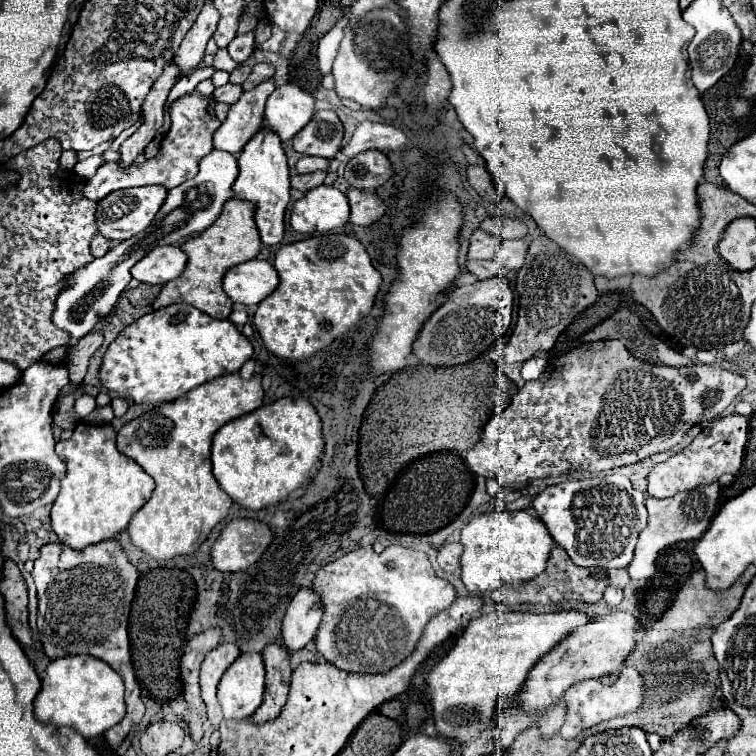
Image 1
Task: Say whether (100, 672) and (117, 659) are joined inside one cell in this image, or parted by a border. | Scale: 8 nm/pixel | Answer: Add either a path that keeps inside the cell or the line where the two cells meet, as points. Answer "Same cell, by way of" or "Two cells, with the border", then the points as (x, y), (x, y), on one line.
Two cells, with the border (51, 661), (70, 655), (89, 655), (107, 662), (119, 674), (120, 679), (124, 682), (126, 714), (119, 724), (113, 726), (113, 728), (105, 733)

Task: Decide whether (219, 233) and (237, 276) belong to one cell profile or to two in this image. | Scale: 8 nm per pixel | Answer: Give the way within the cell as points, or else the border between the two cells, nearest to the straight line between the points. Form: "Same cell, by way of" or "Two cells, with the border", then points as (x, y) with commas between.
Two cells, with the border (234, 303), (223, 290), (223, 278), (229, 268), (256, 258)

